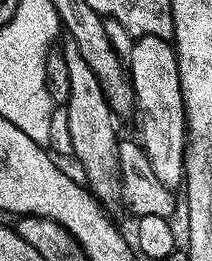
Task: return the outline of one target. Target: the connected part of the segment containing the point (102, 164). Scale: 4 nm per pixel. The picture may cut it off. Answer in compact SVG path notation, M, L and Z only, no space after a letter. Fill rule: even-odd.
M65 37L60 44L65 64L68 67L68 78L71 81L69 100L65 108L68 112L68 125L72 141L73 157L77 159L86 176L87 189L99 202L110 206L121 197L120 158L116 148L116 128L114 113L103 94L102 85L96 74L89 68L88 62L80 54L76 40Z

